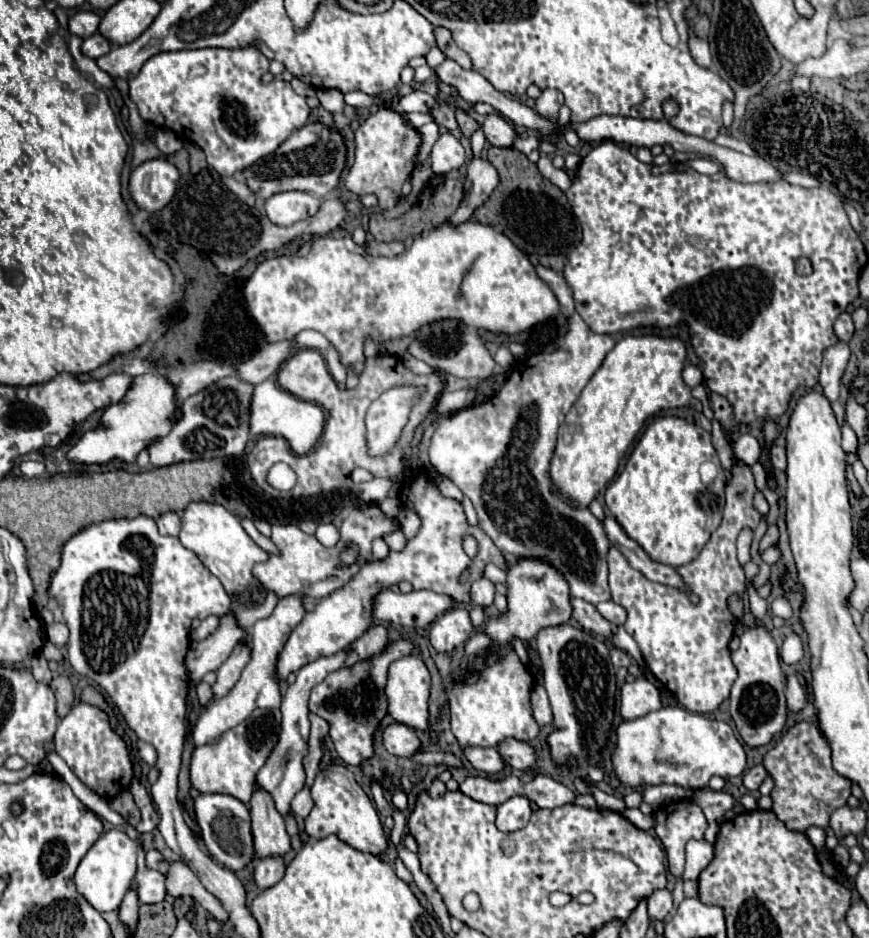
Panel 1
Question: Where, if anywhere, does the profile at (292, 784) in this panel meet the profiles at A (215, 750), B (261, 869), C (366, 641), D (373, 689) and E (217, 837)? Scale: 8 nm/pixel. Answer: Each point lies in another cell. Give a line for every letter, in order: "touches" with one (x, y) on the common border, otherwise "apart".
A: touches (272, 750)
B: apart
C: touches (346, 657)
D: touches (319, 683)
E: apart

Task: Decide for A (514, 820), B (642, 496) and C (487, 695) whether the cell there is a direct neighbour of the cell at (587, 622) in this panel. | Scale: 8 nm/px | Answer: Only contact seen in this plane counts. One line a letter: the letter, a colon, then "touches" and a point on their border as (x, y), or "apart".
A: apart
B: apart
C: apart

